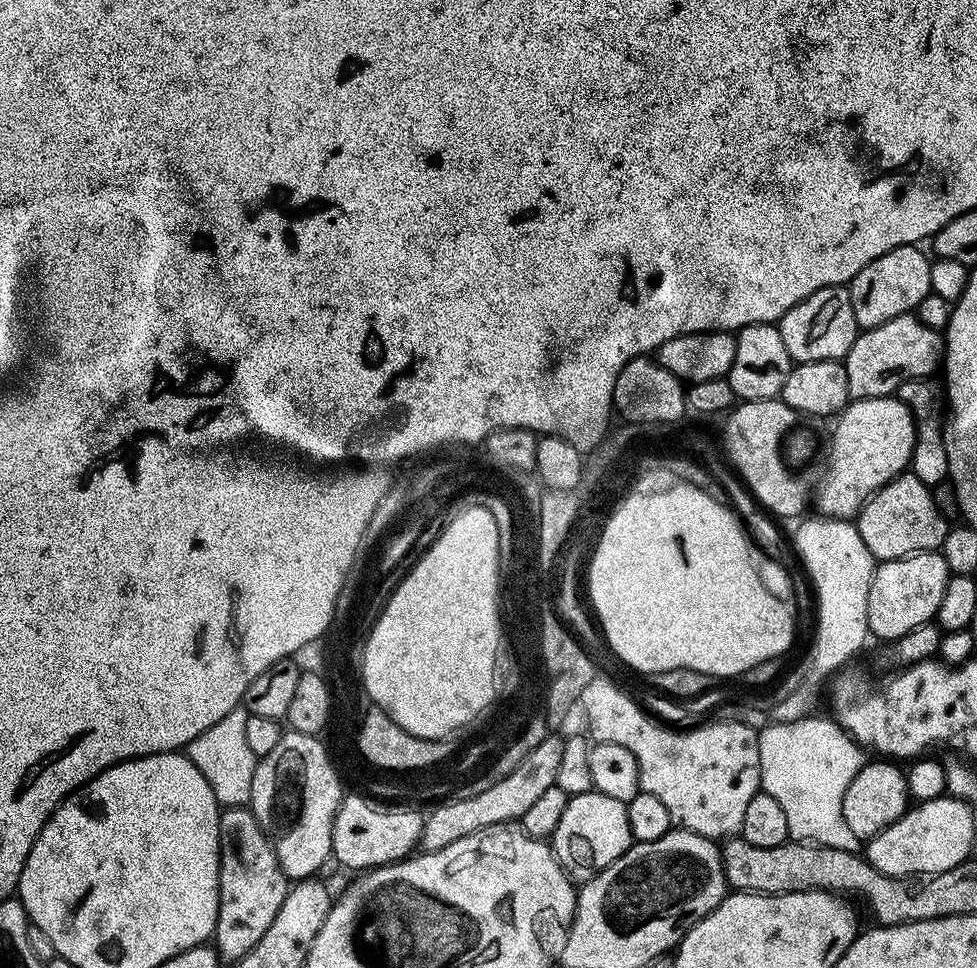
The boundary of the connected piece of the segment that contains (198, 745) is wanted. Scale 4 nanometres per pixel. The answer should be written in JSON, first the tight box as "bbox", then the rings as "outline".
{"bbox":[186,706,258,808],"outline":[[[238,706],[226,714],[226,718],[218,718],[214,726],[202,730],[198,738],[194,738],[186,746],[186,755],[194,766],[198,766],[198,771],[202,773],[202,778],[206,778],[210,790],[214,790],[214,798],[224,808],[242,808],[252,803],[252,787],[254,786],[254,770],[258,763],[258,758],[254,750],[250,750],[249,741],[246,738],[246,722],[250,719],[247,708]]]}

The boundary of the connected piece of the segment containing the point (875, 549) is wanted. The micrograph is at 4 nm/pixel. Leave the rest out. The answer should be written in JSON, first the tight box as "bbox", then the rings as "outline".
{"bbox":[854,470,950,562],"outline":[[[910,470],[904,475],[894,478],[884,488],[879,488],[866,501],[860,515],[855,517],[854,523],[856,529],[862,534],[862,542],[866,542],[870,554],[880,562],[897,560],[900,558],[900,552],[908,556],[910,555],[908,548],[912,548],[916,553],[939,549],[943,545],[950,527],[949,521],[945,520],[944,515],[934,506],[929,485],[923,484]]]}

